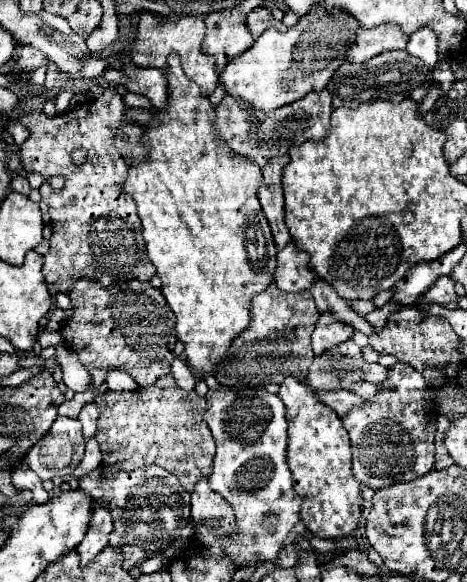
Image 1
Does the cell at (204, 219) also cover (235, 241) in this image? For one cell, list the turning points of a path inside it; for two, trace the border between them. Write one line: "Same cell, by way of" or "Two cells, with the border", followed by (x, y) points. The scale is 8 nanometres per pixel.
Same cell, by way of (217, 228)

